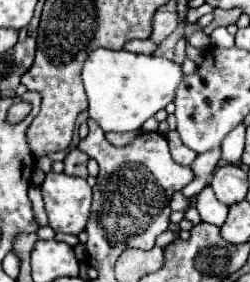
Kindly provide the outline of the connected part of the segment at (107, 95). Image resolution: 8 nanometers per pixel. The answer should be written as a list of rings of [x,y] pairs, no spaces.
[[[95,48],[81,70],[81,82],[89,98],[89,116],[105,132],[141,130],[143,122],[163,110],[175,98],[175,88],[183,80],[181,66],[161,58],[131,54],[125,50]]]

